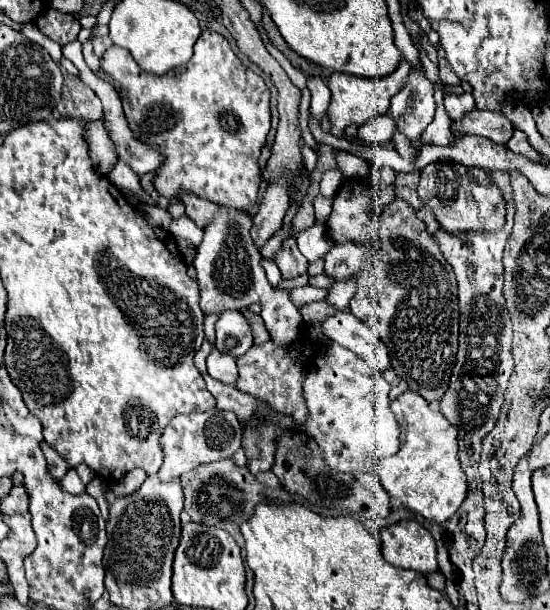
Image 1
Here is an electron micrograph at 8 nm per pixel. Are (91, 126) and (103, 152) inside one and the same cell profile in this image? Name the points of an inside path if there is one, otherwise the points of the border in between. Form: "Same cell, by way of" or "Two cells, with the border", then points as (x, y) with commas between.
Same cell, by way of (98, 139)

